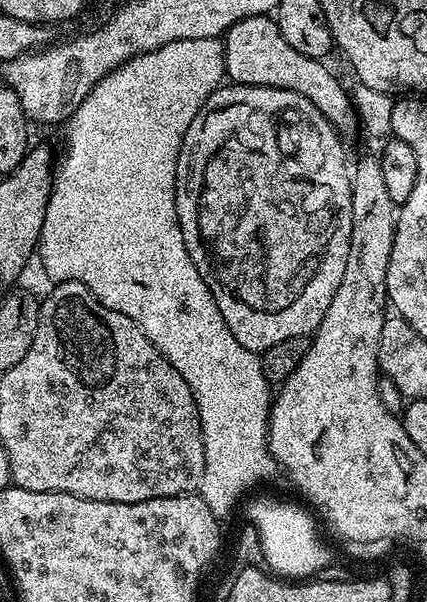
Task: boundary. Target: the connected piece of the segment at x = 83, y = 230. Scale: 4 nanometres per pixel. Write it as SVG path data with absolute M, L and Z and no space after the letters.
M221 38L175 40L171 44L163 44L146 54L136 54L135 57L126 60L122 66L115 68L107 76L103 76L103 80L99 80L95 88L91 88L87 100L83 100L83 104L79 104L79 108L67 119L69 135L65 138L65 159L62 162L60 159L55 170L53 191L47 204L39 243L39 258L41 254L41 266L45 269L47 277L53 278L54 283L81 282L107 308L115 312L123 312L123 316L135 320L135 324L139 324L147 340L151 340L151 344L155 344L155 348L159 348L159 352L171 364L171 368L175 368L175 372L179 372L179 376L187 380L187 388L191 388L191 396L195 396L195 404L201 417L201 435L205 449L205 471L201 477L199 493L207 504L207 508L211 508L211 512L219 520L225 520L225 517L232 512L233 505L237 501L240 503L250 493L248 490L252 486L259 485L264 478L271 477L279 470L276 460L269 451L271 384L263 376L260 357L254 351L243 348L243 344L235 340L231 328L227 328L227 320L223 320L215 304L215 296L211 296L203 276L199 276L199 268L195 268L187 252L187 244L183 240L181 226L177 223L175 196L177 195L177 161L181 151L181 141L187 128L191 128L191 120L195 120L195 116L203 108L205 101L219 89L225 77L225 44Z

